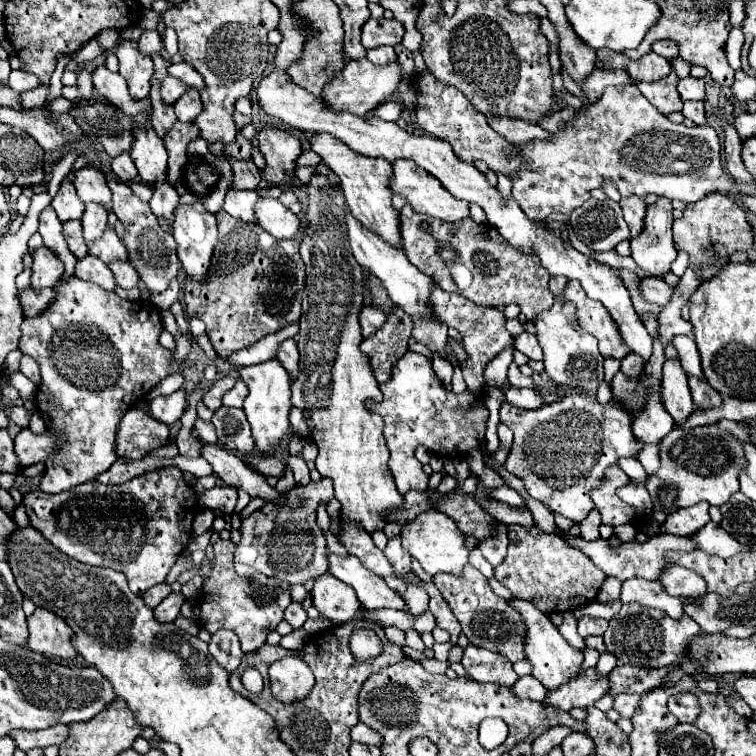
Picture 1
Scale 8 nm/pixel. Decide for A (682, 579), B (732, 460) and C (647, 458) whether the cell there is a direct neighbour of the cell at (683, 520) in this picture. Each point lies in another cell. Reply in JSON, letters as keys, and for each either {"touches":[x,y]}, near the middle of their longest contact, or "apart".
{"A":"apart","B":{"touches":[689,506]},"C":"apart"}

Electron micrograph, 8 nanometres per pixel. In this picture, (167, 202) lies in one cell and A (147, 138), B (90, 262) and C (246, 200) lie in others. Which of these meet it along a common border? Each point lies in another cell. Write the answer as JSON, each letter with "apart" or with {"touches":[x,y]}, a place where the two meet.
{"A":{"touches":[159,179]},"B":"apart","C":"apart"}

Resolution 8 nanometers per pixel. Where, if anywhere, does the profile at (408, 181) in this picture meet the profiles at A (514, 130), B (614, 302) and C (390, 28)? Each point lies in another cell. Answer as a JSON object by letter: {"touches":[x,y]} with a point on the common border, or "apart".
{"A":"apart","B":{"touches":[433,176]},"C":"apart"}

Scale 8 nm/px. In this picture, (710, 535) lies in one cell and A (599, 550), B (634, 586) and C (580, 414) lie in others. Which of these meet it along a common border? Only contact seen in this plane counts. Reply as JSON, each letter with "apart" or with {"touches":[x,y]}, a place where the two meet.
{"A":{"touches":[692,542]},"B":"apart","C":"apart"}

